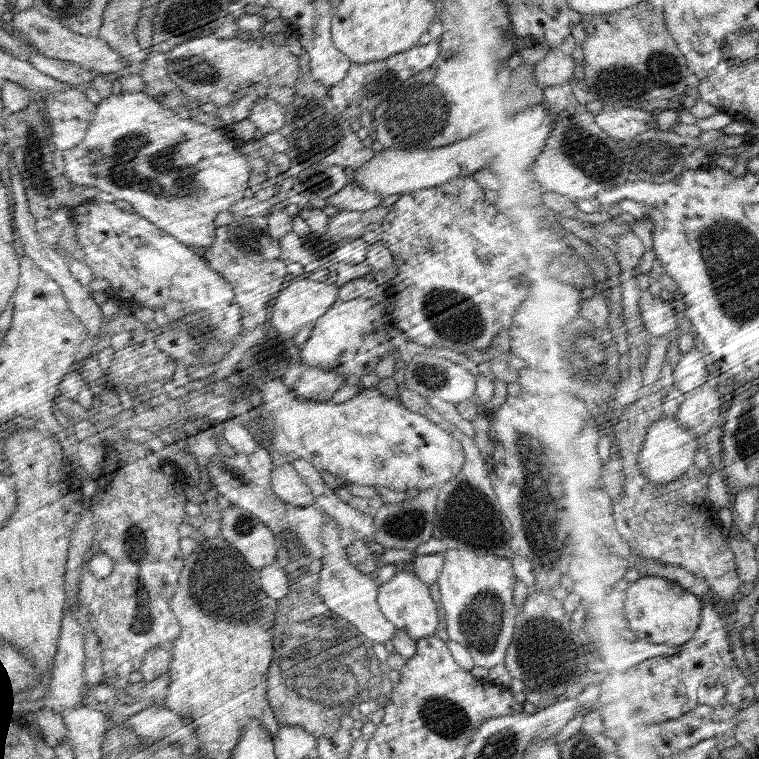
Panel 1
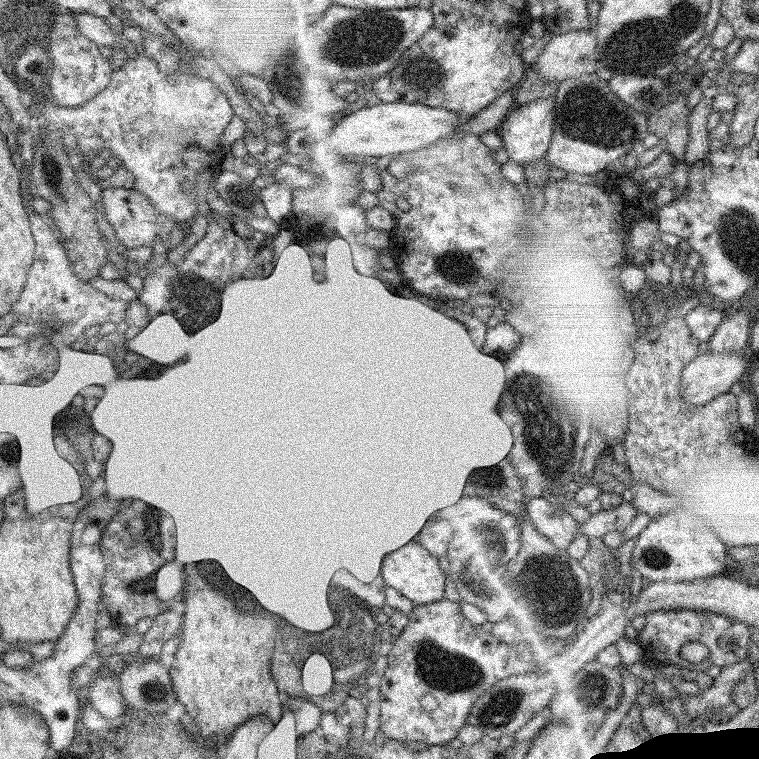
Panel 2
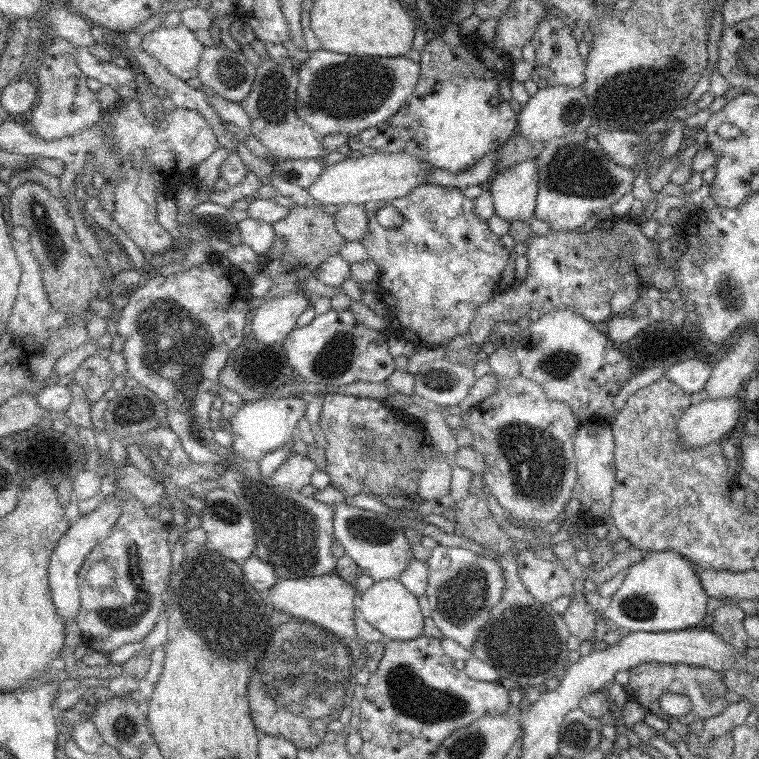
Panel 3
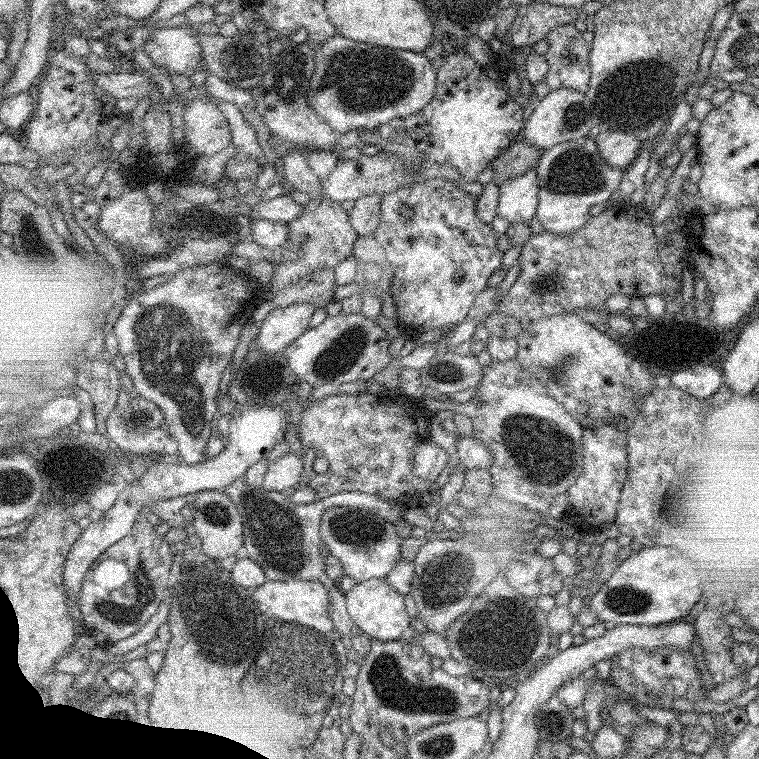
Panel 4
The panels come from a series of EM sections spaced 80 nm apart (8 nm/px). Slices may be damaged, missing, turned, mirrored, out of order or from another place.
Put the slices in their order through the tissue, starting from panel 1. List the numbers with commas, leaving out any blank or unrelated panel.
1, 2, 3, 4

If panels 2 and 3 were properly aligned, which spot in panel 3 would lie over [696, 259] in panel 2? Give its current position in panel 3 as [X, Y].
[685, 312]

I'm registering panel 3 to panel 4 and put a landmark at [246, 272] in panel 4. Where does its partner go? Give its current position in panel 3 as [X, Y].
[228, 268]

